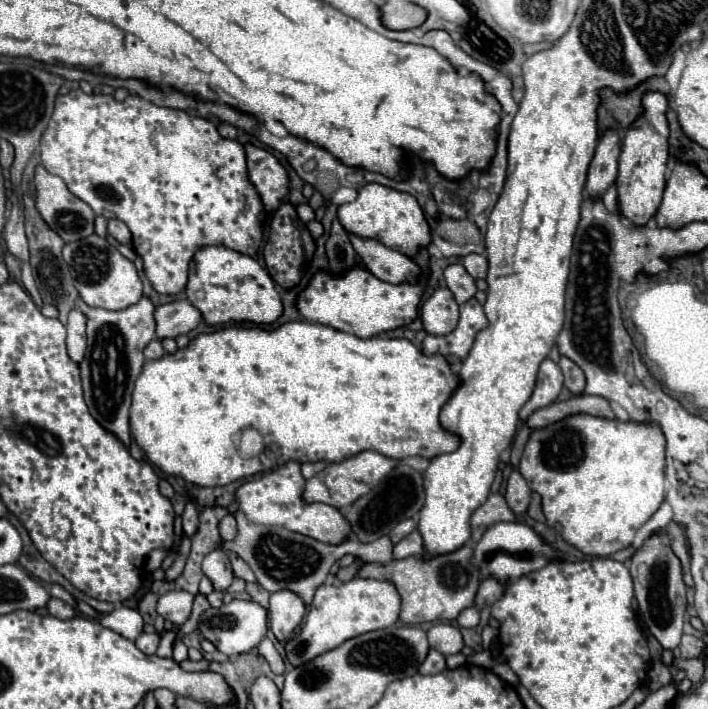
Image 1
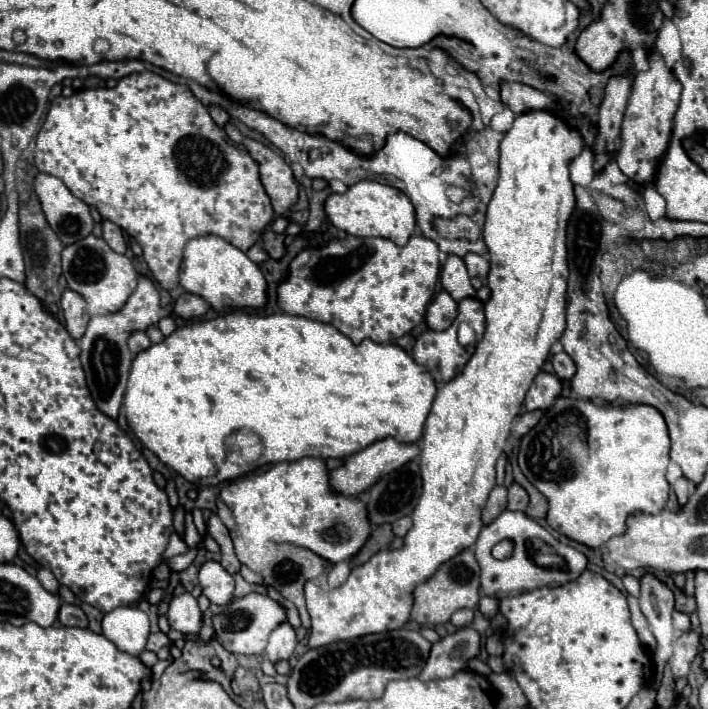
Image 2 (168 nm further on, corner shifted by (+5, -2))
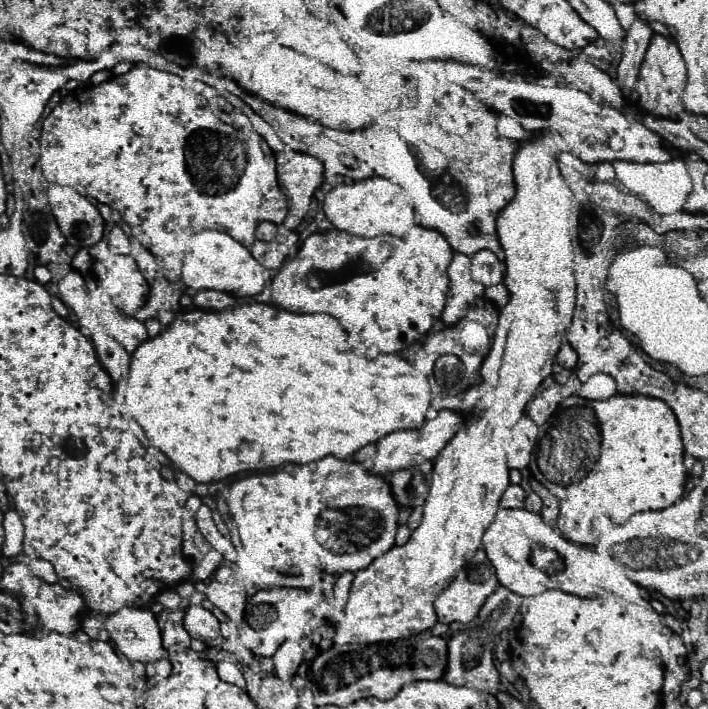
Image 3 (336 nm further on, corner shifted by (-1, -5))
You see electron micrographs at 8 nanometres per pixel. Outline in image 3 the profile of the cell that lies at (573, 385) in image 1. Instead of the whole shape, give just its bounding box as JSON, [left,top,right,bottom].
[557,342,577,370]

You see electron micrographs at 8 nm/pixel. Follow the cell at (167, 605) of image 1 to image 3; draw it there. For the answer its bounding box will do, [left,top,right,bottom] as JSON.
[183,604,219,642]

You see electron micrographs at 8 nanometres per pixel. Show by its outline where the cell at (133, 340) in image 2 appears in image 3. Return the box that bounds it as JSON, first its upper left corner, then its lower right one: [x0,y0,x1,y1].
[101,308,147,352]

